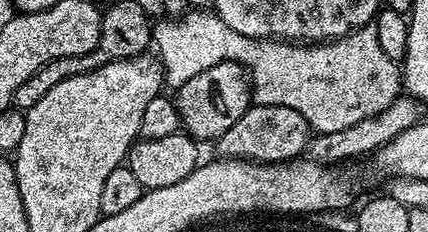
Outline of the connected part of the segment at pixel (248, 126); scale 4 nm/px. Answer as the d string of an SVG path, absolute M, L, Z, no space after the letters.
M252 104L217 140L219 154L224 158L242 158L249 162L261 162L274 164L276 162L288 163L298 159L306 151L309 141L309 127L307 121L299 112L293 112L293 108L281 108L280 106L257 106Z

